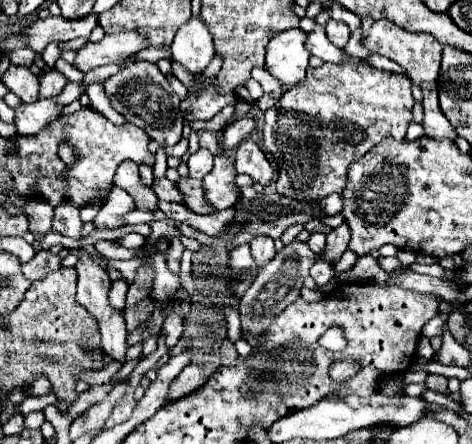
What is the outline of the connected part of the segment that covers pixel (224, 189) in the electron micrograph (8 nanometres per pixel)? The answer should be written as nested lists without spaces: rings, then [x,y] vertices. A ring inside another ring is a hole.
[[[221,153],[215,157],[215,167],[213,171],[203,179],[203,189],[205,197],[209,203],[215,205],[217,211],[233,207],[235,201],[239,199],[239,187],[235,185],[235,161],[233,157]]]

